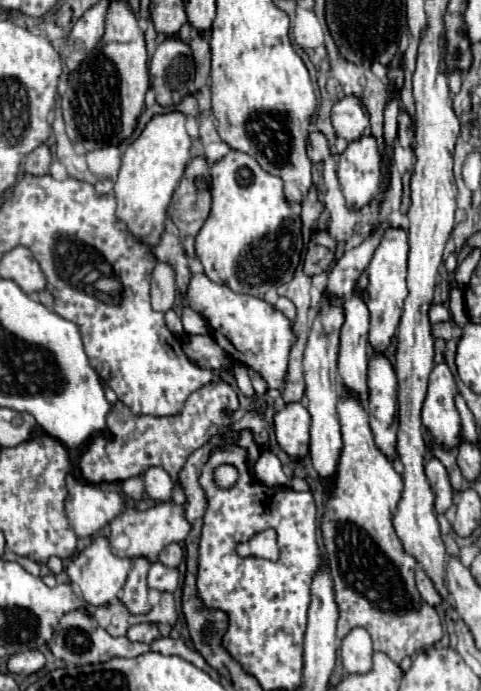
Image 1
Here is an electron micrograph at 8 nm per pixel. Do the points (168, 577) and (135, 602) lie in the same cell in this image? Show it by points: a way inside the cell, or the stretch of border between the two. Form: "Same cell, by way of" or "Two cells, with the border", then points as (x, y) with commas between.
Two cells, with the border (149, 588), (149, 586), (147, 585), (147, 577), (151, 568), (151, 563)

